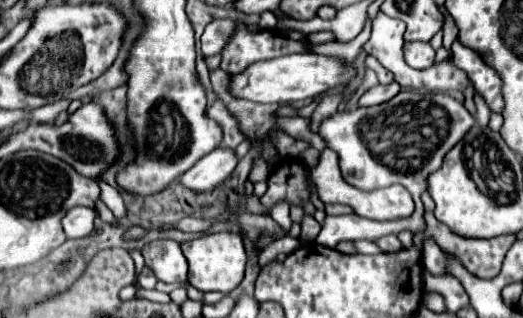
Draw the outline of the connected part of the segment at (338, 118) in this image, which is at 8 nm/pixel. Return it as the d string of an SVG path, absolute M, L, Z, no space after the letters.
M402 89L396 97L392 97L390 101L386 101L382 105L358 107L354 111L334 113L334 115L322 119L318 133L326 141L326 145L338 153L342 175L350 185L354 185L362 191L374 191L380 187L400 183L410 191L410 195L416 203L414 213L408 219L404 219L404 229L342 229L342 231L334 229L334 233L332 233L336 237L334 241L358 241L358 239L376 241L386 235L400 235L402 231L410 231L412 235L422 233L426 229L424 227L426 221L424 221L424 207L422 207L420 195L426 191L426 177L442 165L442 157L464 137L464 133L472 125L474 125L474 117L454 97L450 97L446 93L426 93L426 91L422 93L422 91L412 91L412 89Z

